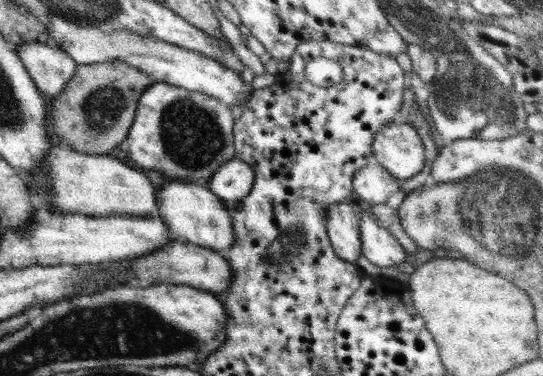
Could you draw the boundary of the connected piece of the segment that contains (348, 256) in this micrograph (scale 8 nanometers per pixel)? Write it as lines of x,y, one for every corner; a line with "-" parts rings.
350,202
326,209
326,232
334,253
350,265
356,265
362,253
359,218

